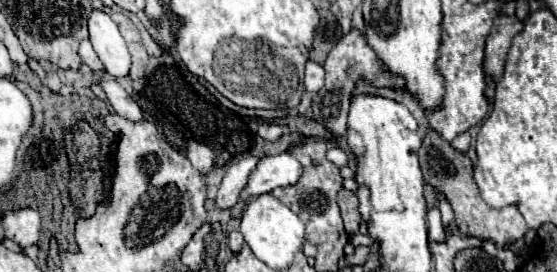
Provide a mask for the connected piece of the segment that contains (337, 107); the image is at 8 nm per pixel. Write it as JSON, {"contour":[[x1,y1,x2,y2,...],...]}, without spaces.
{"contour":[[350,29,330,51,326,63,326,83,324,87,314,95,314,103,312,103,312,111,314,117,318,119,318,123,322,123,328,131,332,131,334,135,344,135,346,133,346,113,348,113,348,101,350,95,354,93,354,87,358,83,358,79,366,79,370,81,374,87,392,87,392,89,400,89,406,91,406,79,402,75,392,73,382,59,376,55,376,51,368,45,366,35,358,29]]}

